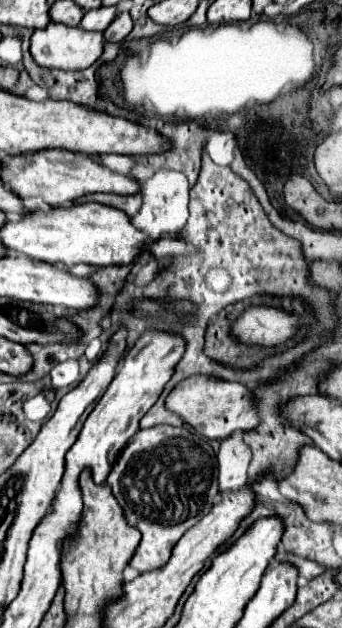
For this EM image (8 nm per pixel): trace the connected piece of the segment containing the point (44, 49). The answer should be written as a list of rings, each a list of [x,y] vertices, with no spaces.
[[[50,23],[46,29],[36,29],[30,39],[30,53],[40,67],[46,69],[64,69],[64,71],[82,71],[100,59],[104,53],[104,35],[96,31],[84,31],[82,27],[62,27]]]

